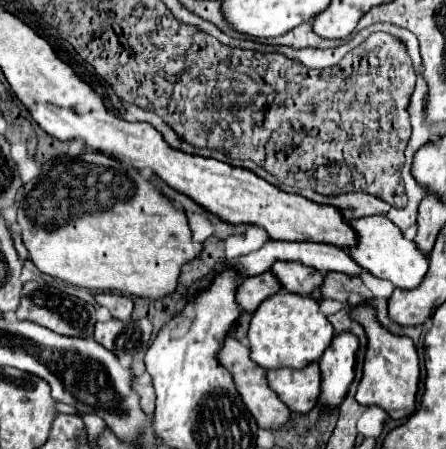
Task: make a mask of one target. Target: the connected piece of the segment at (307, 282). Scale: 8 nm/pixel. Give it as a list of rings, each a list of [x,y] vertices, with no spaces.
[[[276,261],[270,269],[278,281],[282,283],[284,289],[290,293],[300,293],[300,295],[310,295],[314,289],[320,287],[322,273],[314,271],[308,265],[302,265],[298,261]]]

